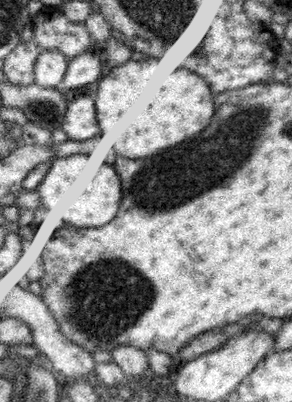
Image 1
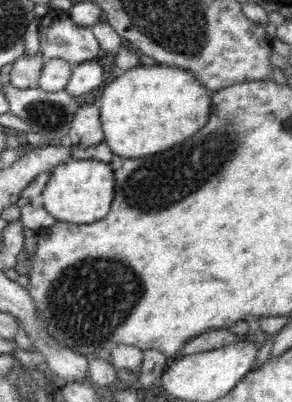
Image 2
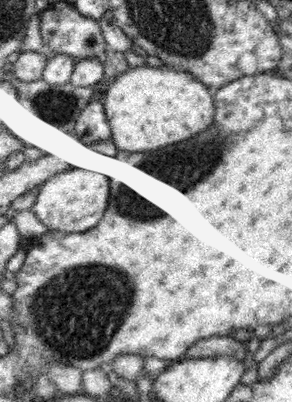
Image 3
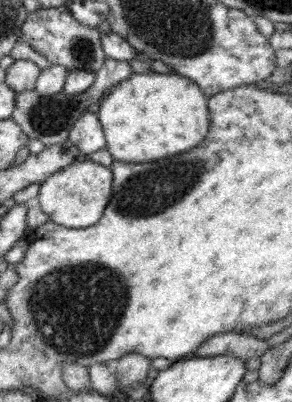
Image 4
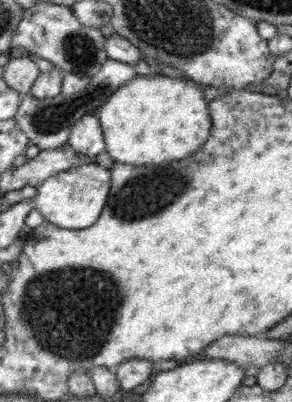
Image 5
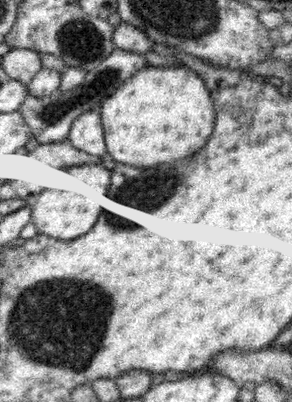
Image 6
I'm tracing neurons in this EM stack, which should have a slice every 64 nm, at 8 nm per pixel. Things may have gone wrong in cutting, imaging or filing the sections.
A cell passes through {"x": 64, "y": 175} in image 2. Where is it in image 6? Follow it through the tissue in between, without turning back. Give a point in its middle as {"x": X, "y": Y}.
{"x": 66, "y": 211}

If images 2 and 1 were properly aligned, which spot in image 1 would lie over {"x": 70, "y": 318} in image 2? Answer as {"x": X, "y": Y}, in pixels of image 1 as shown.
{"x": 76, "y": 323}

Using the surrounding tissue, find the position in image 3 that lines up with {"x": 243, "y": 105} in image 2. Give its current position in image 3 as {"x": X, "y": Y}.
{"x": 249, "y": 96}

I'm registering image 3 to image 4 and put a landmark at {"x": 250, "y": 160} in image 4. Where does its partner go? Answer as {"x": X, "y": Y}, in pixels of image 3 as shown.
{"x": 256, "y": 152}

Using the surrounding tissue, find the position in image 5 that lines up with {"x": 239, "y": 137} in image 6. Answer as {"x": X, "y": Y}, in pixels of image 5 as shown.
{"x": 236, "y": 148}

